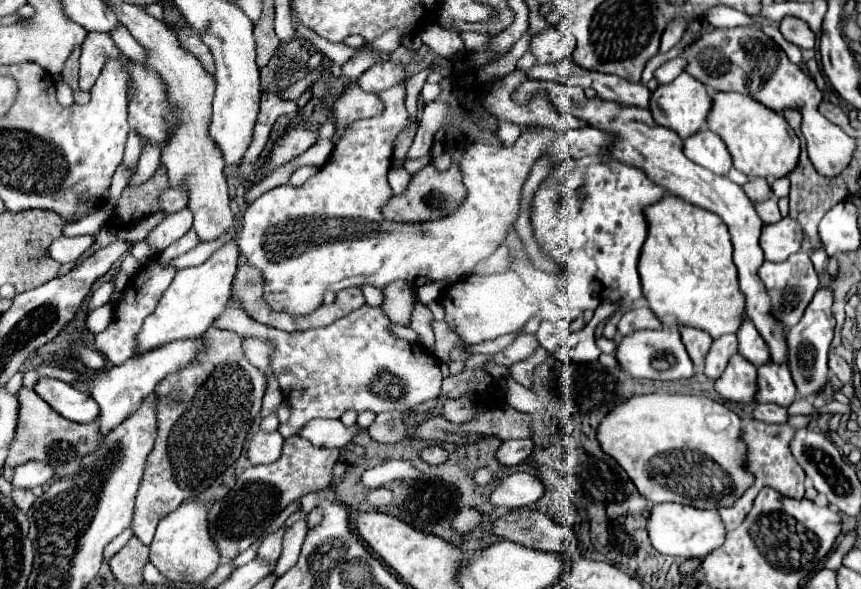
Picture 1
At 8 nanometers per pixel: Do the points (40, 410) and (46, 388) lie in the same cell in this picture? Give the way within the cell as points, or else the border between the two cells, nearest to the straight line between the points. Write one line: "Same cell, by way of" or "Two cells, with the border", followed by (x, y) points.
Two cells, with the border (33, 389), (39, 395), (39, 398), (44, 399), (64, 419), (81, 424), (95, 422)

